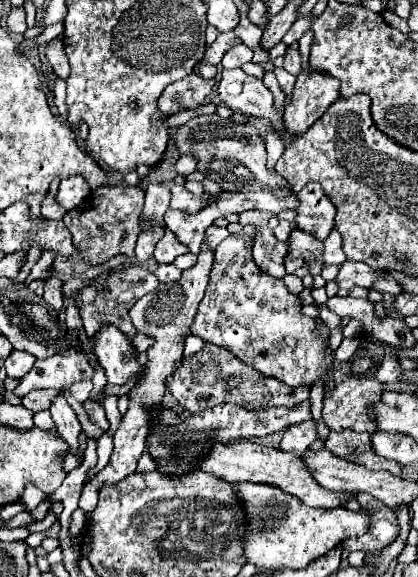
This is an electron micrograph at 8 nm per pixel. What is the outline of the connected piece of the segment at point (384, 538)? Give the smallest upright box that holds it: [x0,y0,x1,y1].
[342,492,398,553]

